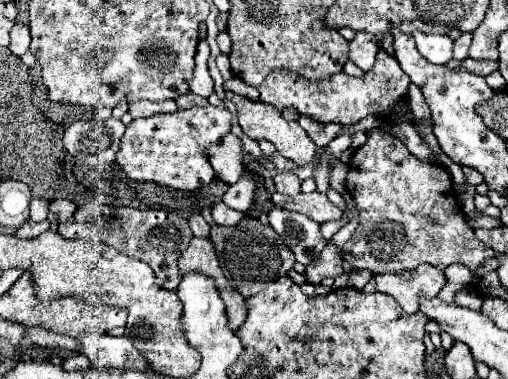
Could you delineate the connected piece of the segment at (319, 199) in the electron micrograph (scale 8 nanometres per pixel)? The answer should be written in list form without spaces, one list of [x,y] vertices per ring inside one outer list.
[[[314,190],[310,194],[300,192],[296,198],[288,198],[282,194],[274,194],[272,196],[272,204],[274,208],[280,210],[288,210],[288,212],[298,212],[304,214],[316,222],[328,222],[328,220],[340,220],[342,218],[342,210],[336,208],[326,194]]]

